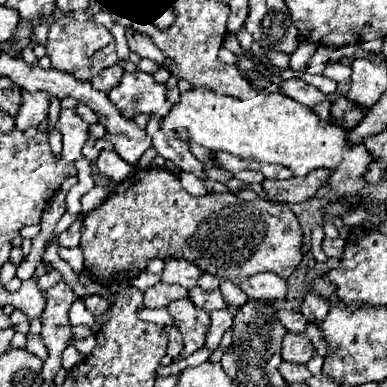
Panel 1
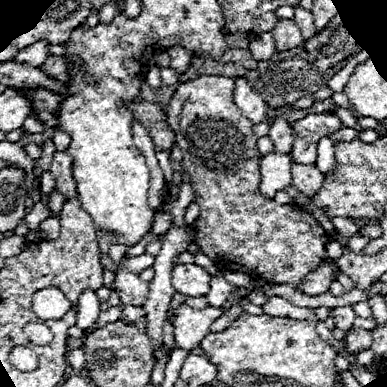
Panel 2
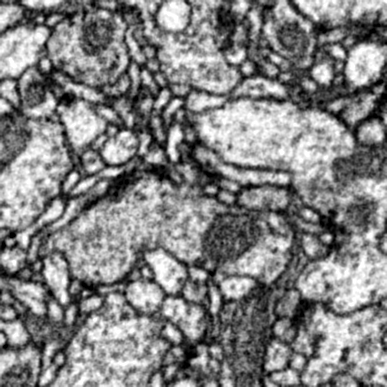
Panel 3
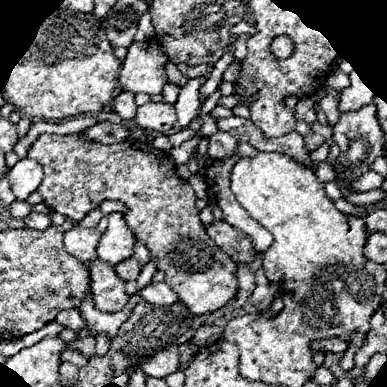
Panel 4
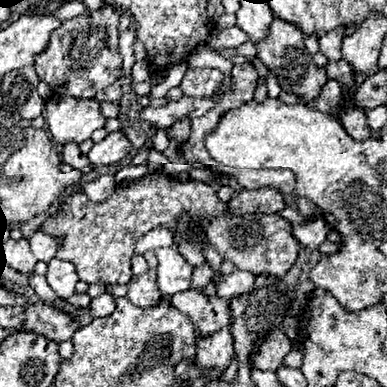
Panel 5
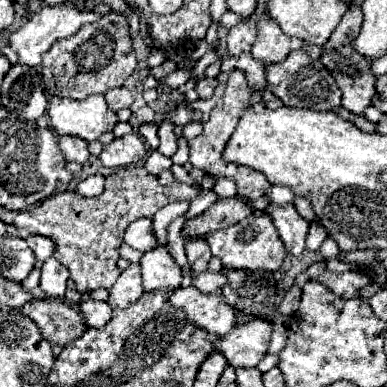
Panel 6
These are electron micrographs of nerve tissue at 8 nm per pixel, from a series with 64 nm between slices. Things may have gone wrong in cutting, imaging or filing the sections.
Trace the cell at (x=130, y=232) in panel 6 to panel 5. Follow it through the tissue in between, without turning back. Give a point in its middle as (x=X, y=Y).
(x=158, y=237)

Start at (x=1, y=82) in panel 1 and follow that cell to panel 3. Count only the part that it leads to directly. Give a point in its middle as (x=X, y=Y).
(x=6, y=89)

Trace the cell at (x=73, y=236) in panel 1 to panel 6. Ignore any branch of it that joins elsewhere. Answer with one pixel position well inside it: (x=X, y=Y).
(x=54, y=277)

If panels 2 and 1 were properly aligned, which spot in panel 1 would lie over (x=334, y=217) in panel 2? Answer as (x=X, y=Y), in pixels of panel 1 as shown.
(x=111, y=297)

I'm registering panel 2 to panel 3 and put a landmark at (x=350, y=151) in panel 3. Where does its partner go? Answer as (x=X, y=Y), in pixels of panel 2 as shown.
(x=77, y=81)

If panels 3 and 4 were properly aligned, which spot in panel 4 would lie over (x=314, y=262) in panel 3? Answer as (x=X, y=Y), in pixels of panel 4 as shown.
(x=253, y=318)

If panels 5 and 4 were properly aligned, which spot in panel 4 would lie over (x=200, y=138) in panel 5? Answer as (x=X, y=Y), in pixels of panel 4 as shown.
(x=233, y=163)

